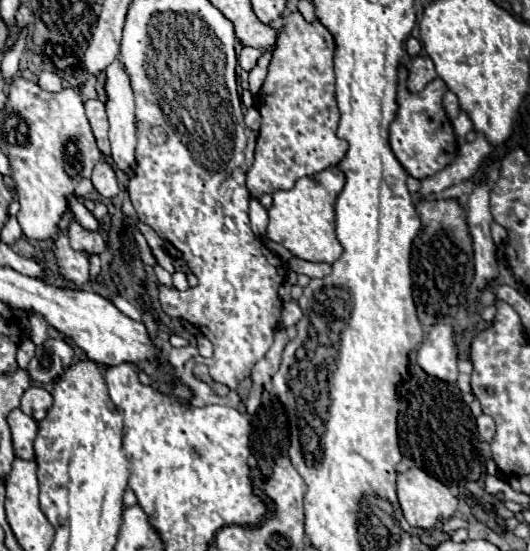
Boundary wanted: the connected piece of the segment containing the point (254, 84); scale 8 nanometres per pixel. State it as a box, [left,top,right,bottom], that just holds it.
[249,53,271,95]

